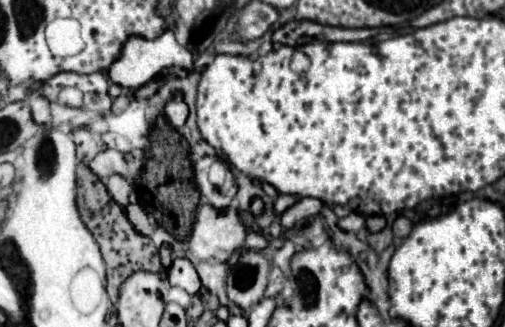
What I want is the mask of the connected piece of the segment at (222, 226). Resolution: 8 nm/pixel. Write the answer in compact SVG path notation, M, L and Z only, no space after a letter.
M200 202L198 208L196 208L196 220L192 224L192 234L182 242L182 246L184 246L184 250L190 248L192 256L196 256L198 260L216 258L220 262L228 262L228 258L238 248L242 248L244 238L246 238L246 226L240 220L236 202L232 206L228 206L226 210L214 210L210 204Z

